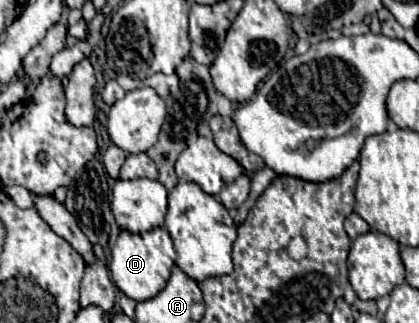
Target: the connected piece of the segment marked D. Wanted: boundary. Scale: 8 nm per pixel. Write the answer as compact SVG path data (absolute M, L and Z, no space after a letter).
M165 227L151 229L145 235L121 231L117 237L117 243L111 251L111 265L109 265L111 279L127 297L131 297L135 301L151 299L169 281L171 267L173 267L173 259L169 255L175 255L175 251L173 251L173 241Z

